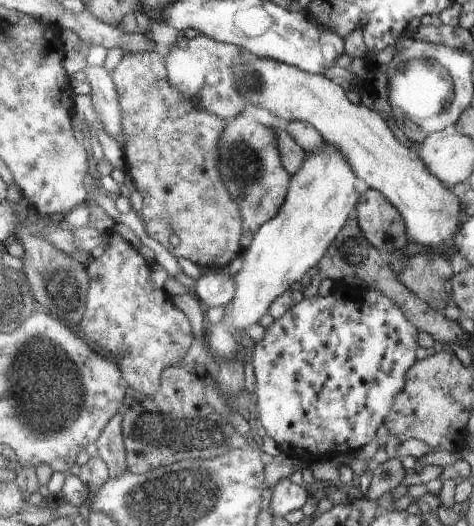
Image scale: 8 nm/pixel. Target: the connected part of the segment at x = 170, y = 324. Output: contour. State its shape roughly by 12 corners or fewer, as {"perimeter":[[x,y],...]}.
{"perimeter":[[104,232],[88,263],[81,333],[122,358],[131,388],[195,343],[189,317],[155,285],[153,263]]}

